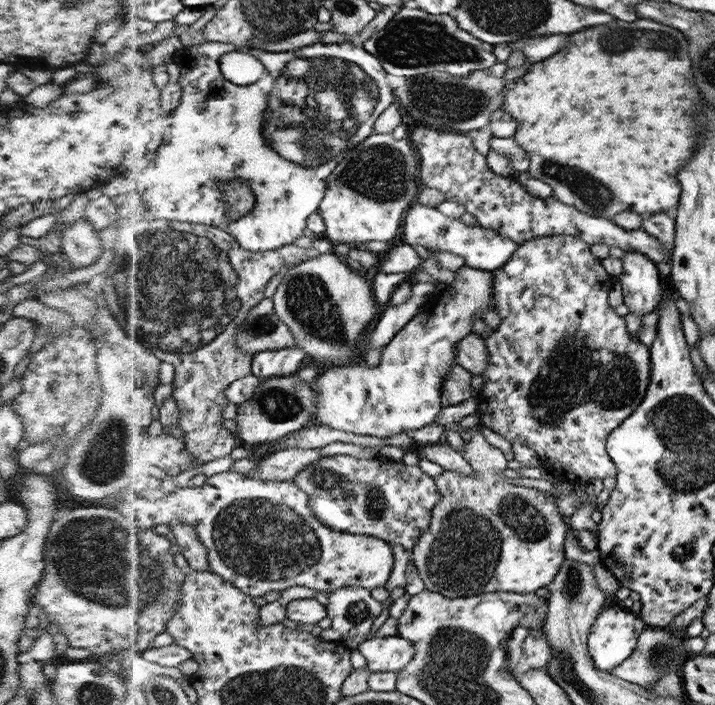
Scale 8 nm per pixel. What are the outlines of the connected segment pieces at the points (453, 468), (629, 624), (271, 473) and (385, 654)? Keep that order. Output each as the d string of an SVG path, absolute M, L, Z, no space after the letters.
M448 443L420 445L416 451L421 458L435 462L442 466L444 471L458 472L472 476L474 469L462 458L462 455Z
M626 608L602 610L588 638L595 666L601 671L610 671L622 664L636 648L636 640L644 628L644 622L632 612L626 612Z
M320 449L304 450L282 450L272 453L266 460L263 460L260 469L246 475L258 480L272 480L272 482L295 481L302 471L314 464L320 456Z
M396 634L368 638L358 646L373 672L397 672L415 656L415 645Z

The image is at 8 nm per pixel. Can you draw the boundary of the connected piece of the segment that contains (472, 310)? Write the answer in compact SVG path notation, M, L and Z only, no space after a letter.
M463 265L455 271L455 279L451 285L446 285L442 293L434 292L421 311L410 320L394 338L383 347L380 363L376 367L368 365L334 365L324 371L313 383L317 390L318 414L308 424L307 428L327 426L336 430L344 430L350 434L375 436L381 439L402 434L407 430L416 430L433 424L441 413L440 388L451 372L451 366L456 365L458 344L468 333L472 333L472 324L476 318L482 319L482 312L488 306L494 306L495 277L491 271Z

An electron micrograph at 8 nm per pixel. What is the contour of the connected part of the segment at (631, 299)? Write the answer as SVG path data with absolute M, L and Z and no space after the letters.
M626 252L622 256L623 272L618 277L623 303L628 312L644 316L657 311L662 299L662 275L654 261L640 252Z

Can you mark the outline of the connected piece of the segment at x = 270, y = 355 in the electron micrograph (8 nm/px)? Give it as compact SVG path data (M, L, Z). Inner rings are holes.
M300 346L261 352L255 355L254 374L263 379L296 375L302 368L308 353Z

